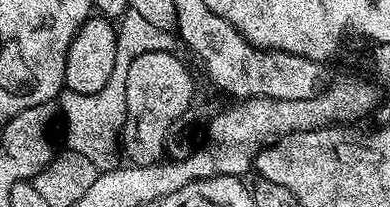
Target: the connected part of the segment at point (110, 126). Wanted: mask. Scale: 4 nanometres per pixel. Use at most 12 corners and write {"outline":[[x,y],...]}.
{"outline":[[117,26],[115,69],[95,94],[63,92],[66,145],[99,171],[120,165],[132,59],[173,50],[173,32]]}

